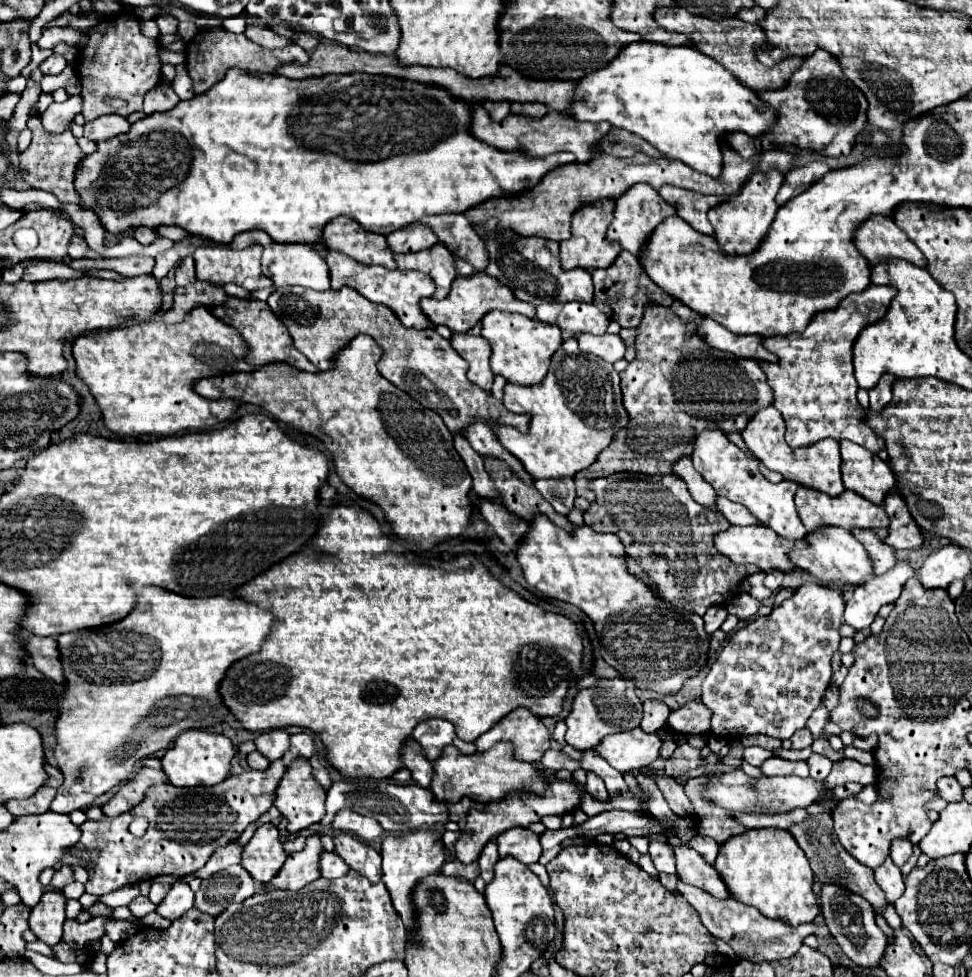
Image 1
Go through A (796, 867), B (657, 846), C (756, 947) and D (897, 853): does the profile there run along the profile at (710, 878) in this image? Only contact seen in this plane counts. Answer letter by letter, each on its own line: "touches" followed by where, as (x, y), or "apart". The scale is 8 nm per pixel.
A: touches (722, 879)
B: touches (675, 858)
C: touches (704, 890)
D: apart

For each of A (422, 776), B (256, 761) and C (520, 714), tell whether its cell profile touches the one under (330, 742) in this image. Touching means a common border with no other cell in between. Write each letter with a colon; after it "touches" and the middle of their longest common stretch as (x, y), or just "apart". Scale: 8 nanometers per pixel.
A: touches (400, 751)
B: apart
C: touches (504, 716)

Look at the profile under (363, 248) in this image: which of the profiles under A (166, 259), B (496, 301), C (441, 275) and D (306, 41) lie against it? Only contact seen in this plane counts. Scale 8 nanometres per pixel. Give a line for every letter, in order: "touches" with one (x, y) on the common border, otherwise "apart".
A: apart
B: apart
C: touches (395, 261)
D: apart

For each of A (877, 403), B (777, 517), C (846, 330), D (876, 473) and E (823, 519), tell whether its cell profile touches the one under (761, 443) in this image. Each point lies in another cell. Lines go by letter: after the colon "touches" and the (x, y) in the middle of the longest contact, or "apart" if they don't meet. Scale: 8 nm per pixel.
A: apart
B: touches (792, 481)
C: touches (785, 431)
D: touches (840, 466)
E: touches (821, 492)

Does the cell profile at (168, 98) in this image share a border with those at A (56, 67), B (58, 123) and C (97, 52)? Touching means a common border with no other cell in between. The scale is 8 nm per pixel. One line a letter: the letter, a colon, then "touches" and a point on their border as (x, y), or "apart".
A: apart
B: apart
C: touches (147, 93)

